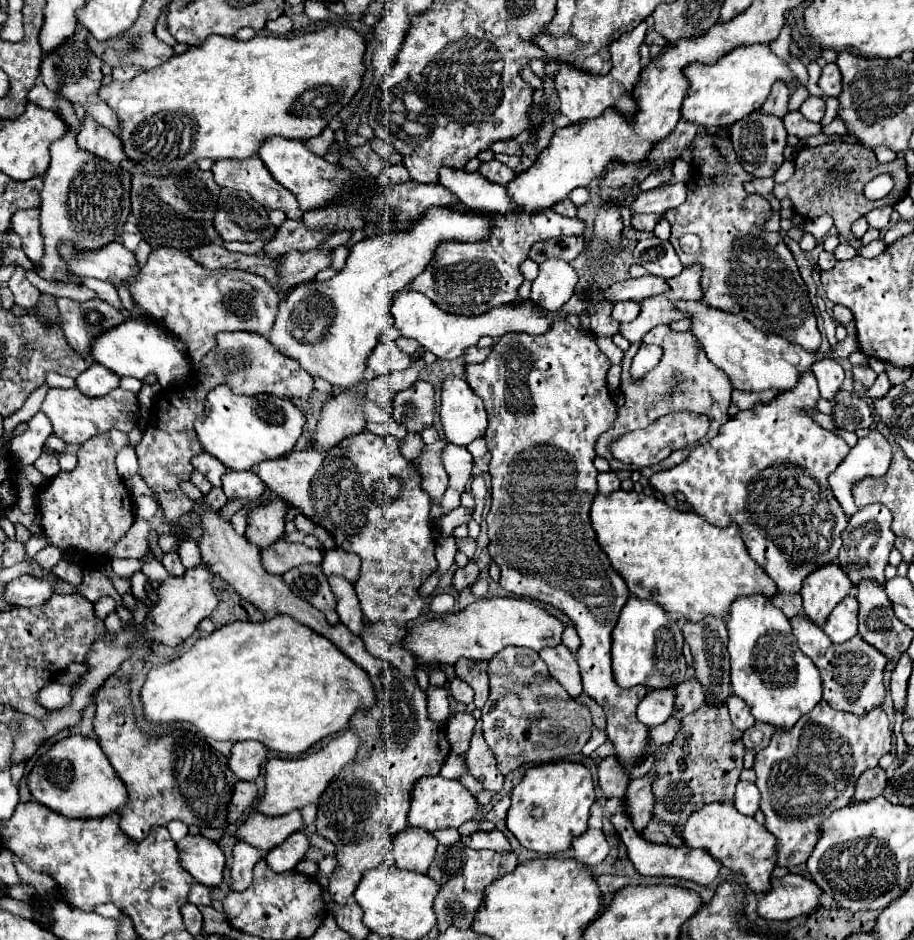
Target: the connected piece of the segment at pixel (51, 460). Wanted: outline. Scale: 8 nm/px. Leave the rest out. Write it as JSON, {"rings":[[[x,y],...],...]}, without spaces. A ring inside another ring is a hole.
{"rings":[[[46,452],[40,454],[40,458],[34,462],[34,466],[36,466],[46,478],[54,478],[54,476],[60,472],[58,458],[56,458],[54,454],[46,454]]]}

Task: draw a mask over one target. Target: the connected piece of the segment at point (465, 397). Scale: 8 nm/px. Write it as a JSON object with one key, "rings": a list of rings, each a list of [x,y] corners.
{"rings":[[[448,376],[442,382],[440,418],[446,440],[452,444],[468,446],[472,440],[484,436],[486,410],[482,398],[464,378]]]}

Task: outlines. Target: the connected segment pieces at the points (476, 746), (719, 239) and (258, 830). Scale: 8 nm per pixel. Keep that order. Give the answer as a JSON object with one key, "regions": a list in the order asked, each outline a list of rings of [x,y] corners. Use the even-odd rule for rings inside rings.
{"regions":[[[[476,720],[470,750],[466,752],[466,762],[468,762],[468,770],[484,784],[486,790],[490,790],[490,792],[502,790],[504,776],[496,768],[496,756],[492,754],[492,750],[488,750],[488,744],[484,742],[480,720]]],[[[702,132],[702,134],[696,134],[696,138],[692,140],[690,152],[692,152],[692,166],[696,168],[694,188],[688,188],[686,202],[680,204],[678,208],[666,210],[664,218],[672,226],[670,244],[680,256],[682,266],[684,268],[692,264],[702,266],[700,286],[704,292],[704,302],[714,308],[728,310],[730,314],[742,314],[752,326],[768,334],[788,338],[788,342],[798,344],[804,350],[818,352],[822,336],[816,326],[816,316],[808,298],[808,288],[782,236],[764,230],[764,224],[772,216],[772,206],[760,194],[750,194],[744,190],[744,182],[750,182],[754,178],[740,166],[732,140],[728,136],[722,136],[720,132],[716,134]]],[[[292,810],[284,816],[266,816],[262,812],[252,812],[248,820],[240,826],[238,838],[242,842],[248,842],[262,852],[272,850],[280,842],[284,842],[290,834],[306,830],[306,822],[302,818],[300,810]]]]}

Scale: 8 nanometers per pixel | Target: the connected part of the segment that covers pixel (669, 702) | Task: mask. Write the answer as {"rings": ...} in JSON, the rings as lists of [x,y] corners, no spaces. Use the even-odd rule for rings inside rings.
{"rings":[[[676,688],[672,690],[650,690],[638,704],[638,720],[646,726],[658,726],[672,716],[672,706],[676,702]]]}

